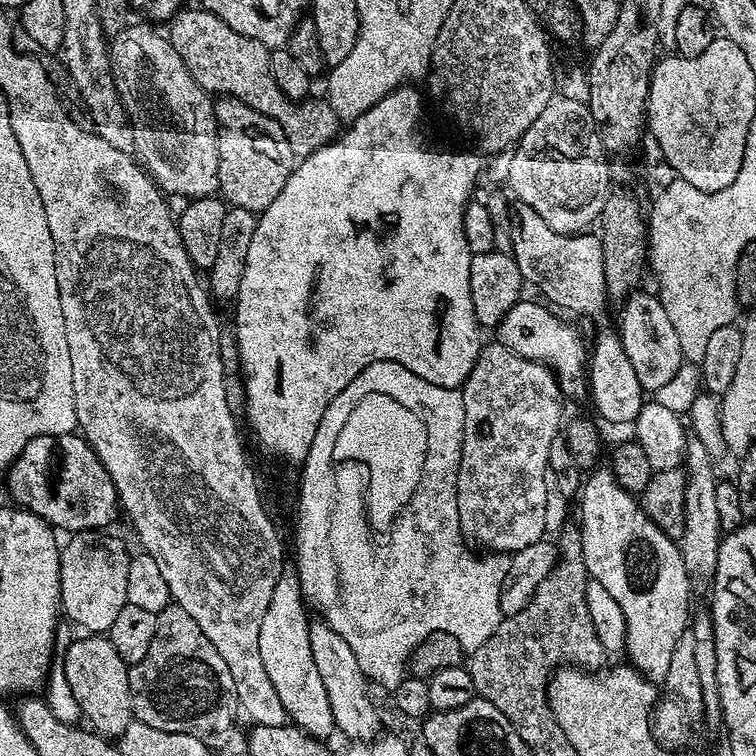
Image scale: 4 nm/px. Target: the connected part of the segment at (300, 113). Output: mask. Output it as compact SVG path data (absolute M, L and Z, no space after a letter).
M199 7L181 10L170 21L172 29L166 32L168 41L178 50L186 70L198 82L198 86L216 98L229 96L238 102L246 102L258 114L266 114L282 126L284 137L290 142L290 150L300 158L317 152L323 144L331 144L341 131L342 122L336 111L328 105L327 99L304 100L295 104L276 85L276 76L272 73L273 53L262 42L230 30L222 18L205 12Z

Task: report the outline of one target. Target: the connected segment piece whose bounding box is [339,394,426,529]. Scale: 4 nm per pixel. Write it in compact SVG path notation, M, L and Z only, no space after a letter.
M384 394L364 400L341 437L342 454L359 457L373 472L373 490L369 493L369 512L376 528L386 528L391 515L404 500L420 475L420 460L426 456L426 428L415 412L406 410Z

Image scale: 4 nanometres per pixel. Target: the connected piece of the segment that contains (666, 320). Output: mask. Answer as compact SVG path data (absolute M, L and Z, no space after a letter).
M637 290L623 303L618 329L624 350L634 369L643 391L649 392L666 387L684 364L681 343L674 331L674 324L657 295Z

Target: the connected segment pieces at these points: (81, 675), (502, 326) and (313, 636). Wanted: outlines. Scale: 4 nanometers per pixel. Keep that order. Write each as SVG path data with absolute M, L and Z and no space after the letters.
M84 634L64 652L62 671L78 702L83 719L105 738L118 738L134 719L128 685L129 665L118 658L118 650L104 634Z
M521 298L517 304L510 306L510 311L494 330L495 343L522 358L547 364L555 372L561 393L565 397L576 396L580 391L583 393L586 388L586 344L584 346L580 341L579 330L571 328L566 321L559 320L551 307L545 306L539 299L536 300Z
M316 618L310 623L310 650L314 654L314 666L318 666L318 674L322 677L322 686L326 686L326 698L330 698L330 710L338 732L349 736L352 742L377 739L382 727L378 711L368 697L370 681L362 666L358 666L358 658L354 658L354 650L350 650L346 638L342 638L342 634L324 623L323 619Z

